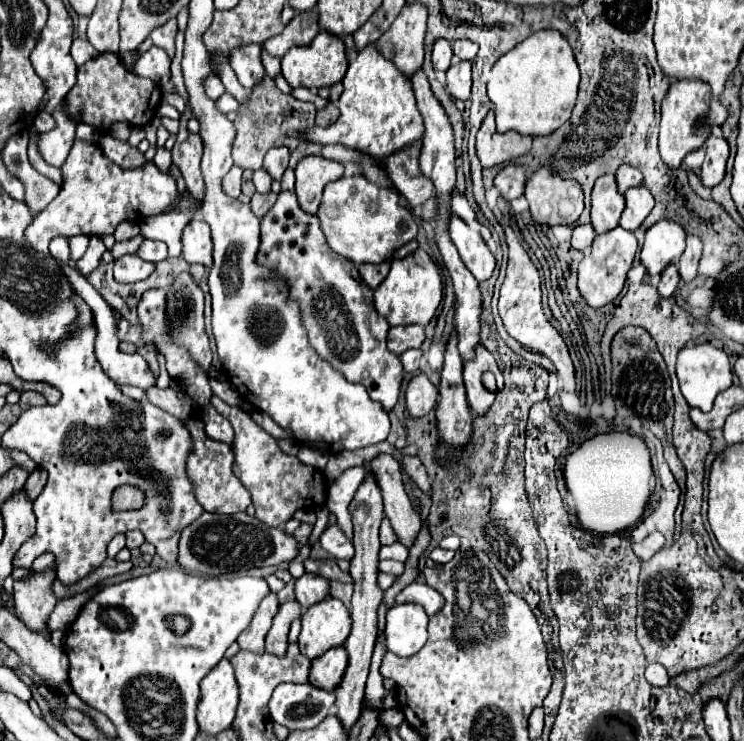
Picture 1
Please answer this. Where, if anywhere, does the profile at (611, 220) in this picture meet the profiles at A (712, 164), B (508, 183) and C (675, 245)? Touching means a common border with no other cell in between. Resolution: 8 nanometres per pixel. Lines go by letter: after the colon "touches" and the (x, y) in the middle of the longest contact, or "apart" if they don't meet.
A: apart
B: apart
C: apart

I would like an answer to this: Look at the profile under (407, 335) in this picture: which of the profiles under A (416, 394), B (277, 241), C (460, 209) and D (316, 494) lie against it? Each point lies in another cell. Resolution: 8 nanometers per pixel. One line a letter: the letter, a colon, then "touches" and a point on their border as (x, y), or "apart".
A: apart
B: touches (386, 345)
C: apart
D: apart

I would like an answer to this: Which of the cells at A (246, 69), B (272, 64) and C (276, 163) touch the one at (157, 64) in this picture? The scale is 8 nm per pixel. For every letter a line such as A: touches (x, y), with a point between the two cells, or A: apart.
A: apart
B: apart
C: apart

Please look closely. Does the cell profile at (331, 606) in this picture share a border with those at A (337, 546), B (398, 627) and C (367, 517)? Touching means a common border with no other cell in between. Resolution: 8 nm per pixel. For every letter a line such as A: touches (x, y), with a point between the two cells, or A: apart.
A: apart
B: apart
C: touches (350, 627)

